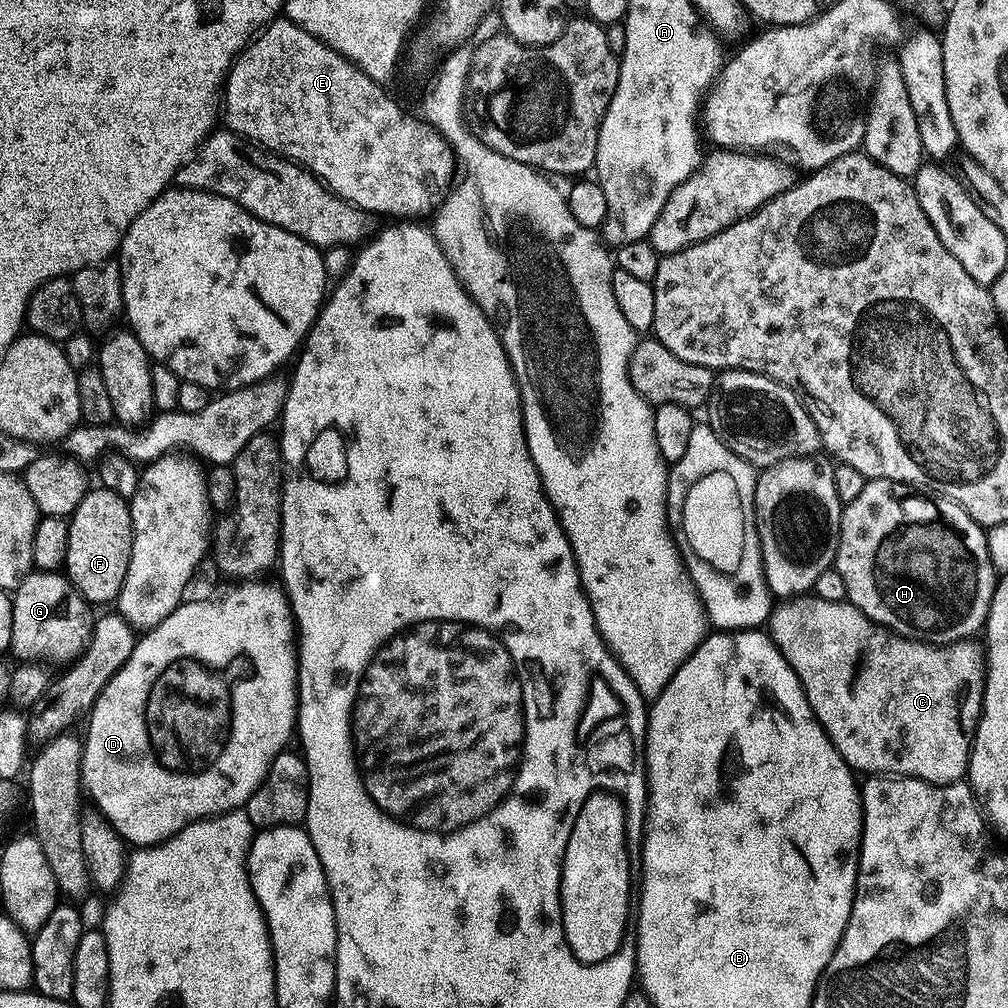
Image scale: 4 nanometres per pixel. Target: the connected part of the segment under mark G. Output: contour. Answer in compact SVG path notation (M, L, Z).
M33 570L16 585L14 591L11 593L12 598L12 647L10 649L11 655L16 655L20 657L21 661L32 662L37 658L42 658L38 656L57 656L60 660L71 661L73 658L80 655L84 651L89 639L90 633L92 631L93 621L88 620L88 611L90 611L90 605L87 600L80 597L80 593L76 591L76 587L68 581L67 575L61 574L60 572L42 572L39 570Z

